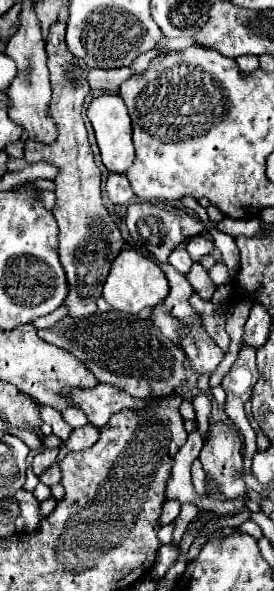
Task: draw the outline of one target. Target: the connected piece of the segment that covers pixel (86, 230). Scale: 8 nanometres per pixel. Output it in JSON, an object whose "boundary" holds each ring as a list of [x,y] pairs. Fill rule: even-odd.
{"boundary":[[[55,21],[55,25],[51,25],[47,35],[47,55],[53,89],[49,109],[51,117],[57,123],[59,137],[53,145],[25,141],[25,161],[49,161],[61,171],[55,177],[57,203],[53,207],[53,215],[59,223],[59,259],[69,285],[69,295],[63,305],[67,307],[69,317],[87,317],[97,313],[95,301],[101,297],[103,281],[107,279],[111,263],[123,249],[125,241],[115,225],[115,219],[101,203],[101,171],[93,161],[91,145],[81,117],[83,101],[89,93],[89,85],[85,81],[87,67],[83,65],[83,61],[75,59],[65,45],[65,21]]]}

